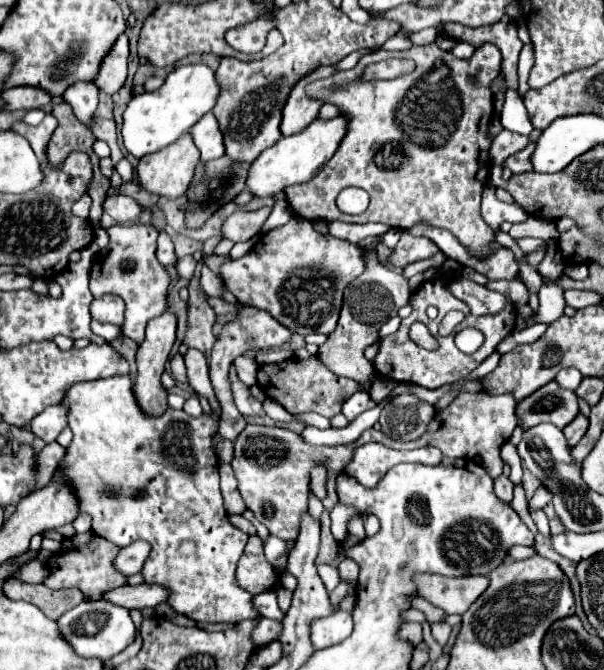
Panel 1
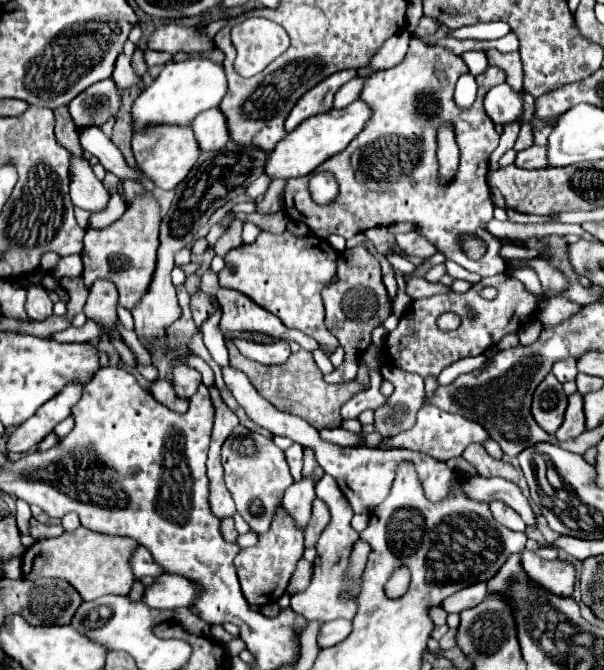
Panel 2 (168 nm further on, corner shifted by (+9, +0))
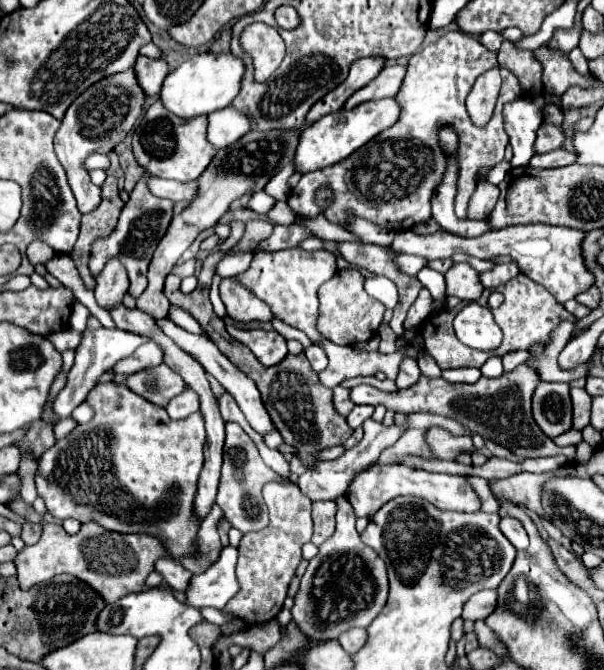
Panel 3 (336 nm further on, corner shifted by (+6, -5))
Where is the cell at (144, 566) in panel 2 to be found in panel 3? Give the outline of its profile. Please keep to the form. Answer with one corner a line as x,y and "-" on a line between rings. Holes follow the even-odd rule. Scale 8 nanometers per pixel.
163,559
163,561
155,561
155,571
163,575
163,579
177,591
185,591
191,571
187,571
181,563
173,561
173,559

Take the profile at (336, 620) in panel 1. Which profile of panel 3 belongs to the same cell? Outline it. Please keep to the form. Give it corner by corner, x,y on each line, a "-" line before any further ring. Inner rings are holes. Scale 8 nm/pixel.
359,627
349,629
347,633
341,633
341,635
337,637
339,645
341,645
347,653
355,653
355,651
359,651
359,649
363,647
365,639
367,639
367,631
365,631
365,629
359,629

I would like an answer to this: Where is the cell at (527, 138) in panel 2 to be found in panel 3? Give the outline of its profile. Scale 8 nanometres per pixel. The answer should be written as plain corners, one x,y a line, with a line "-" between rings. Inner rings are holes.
543,123
537,131
537,141
535,141
535,151
537,153
547,153
547,151
553,151
553,149
559,149
561,143
563,143
565,135
561,131
561,127
557,125
549,125
549,123

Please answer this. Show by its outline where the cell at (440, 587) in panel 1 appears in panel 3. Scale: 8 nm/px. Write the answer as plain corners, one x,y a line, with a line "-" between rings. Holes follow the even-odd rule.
487,589
487,591
479,591
475,593
465,605
463,605
463,613
461,617
463,619
485,619
497,605
497,593

